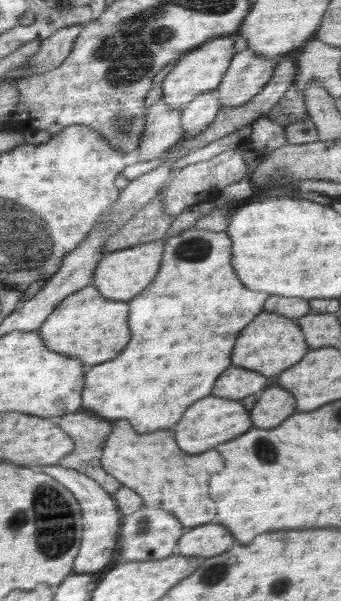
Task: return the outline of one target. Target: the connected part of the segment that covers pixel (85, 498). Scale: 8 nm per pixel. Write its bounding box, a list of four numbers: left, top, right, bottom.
[41,463,123,573]

